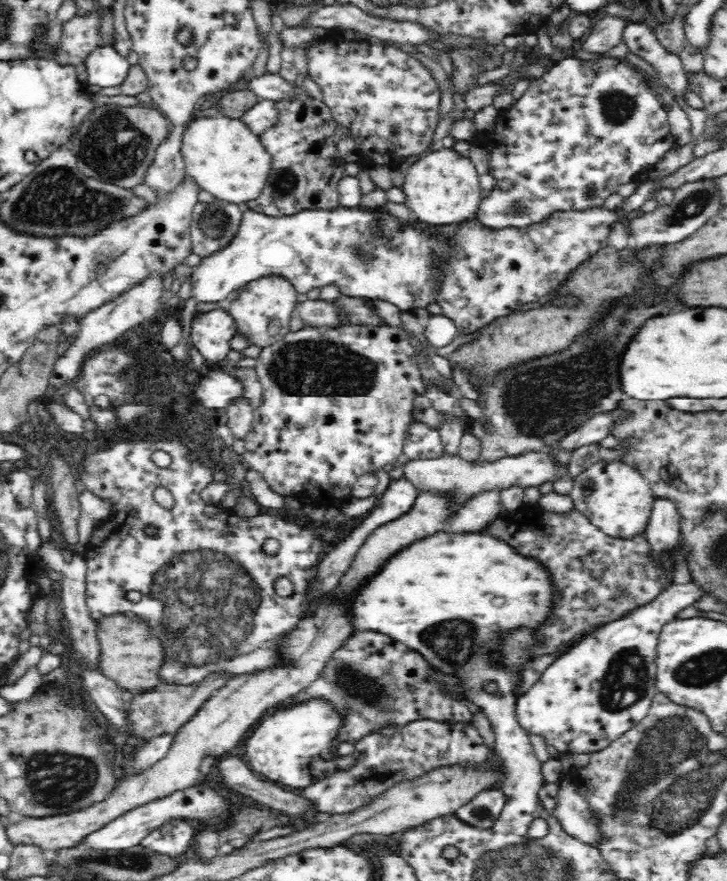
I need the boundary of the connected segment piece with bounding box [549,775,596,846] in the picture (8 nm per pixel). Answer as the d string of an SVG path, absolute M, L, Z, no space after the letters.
M564 775L559 784L556 806L549 816L561 828L561 830L580 840L586 846L594 846L596 827L590 813L591 808L574 793L570 776Z

